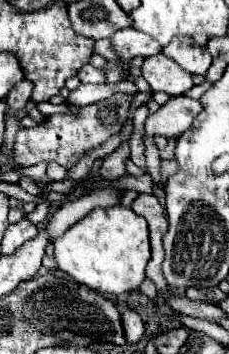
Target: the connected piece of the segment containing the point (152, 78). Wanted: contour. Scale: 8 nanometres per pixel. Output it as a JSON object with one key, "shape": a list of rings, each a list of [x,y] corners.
{"shape":[[[162,52],[144,58],[142,76],[154,92],[162,90],[170,96],[180,96],[182,92],[194,86],[192,76],[186,70],[182,70],[178,64],[174,64],[174,60],[166,58]]]}

